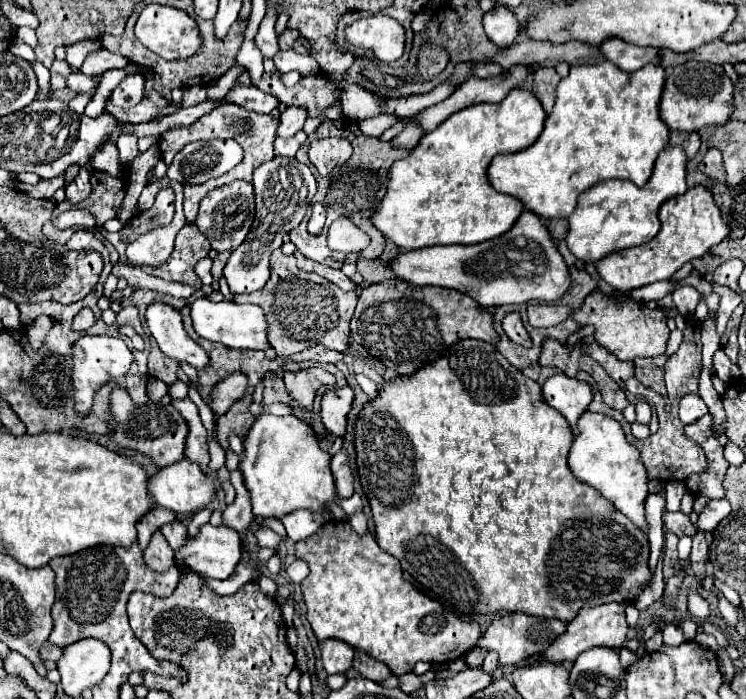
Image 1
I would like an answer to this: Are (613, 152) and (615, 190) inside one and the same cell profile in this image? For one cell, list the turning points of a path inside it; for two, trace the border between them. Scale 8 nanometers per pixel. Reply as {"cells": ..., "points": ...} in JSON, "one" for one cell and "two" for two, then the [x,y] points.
{"cells":"two","points":[[577,201],[577,198],[586,189],[604,181],[628,180],[635,183],[638,187],[643,187],[652,176],[654,165]]}

